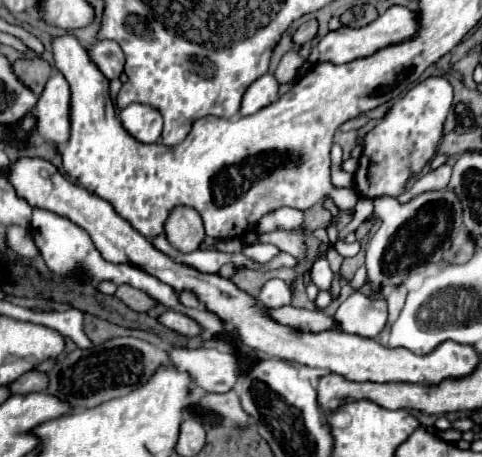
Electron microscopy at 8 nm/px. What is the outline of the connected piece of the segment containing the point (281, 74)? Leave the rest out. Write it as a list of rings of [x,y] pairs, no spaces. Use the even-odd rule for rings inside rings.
[[[289,50],[289,52],[281,58],[281,62],[279,62],[277,70],[275,70],[277,82],[291,82],[291,80],[297,76],[301,64],[303,64],[303,58],[297,54],[297,50]]]

